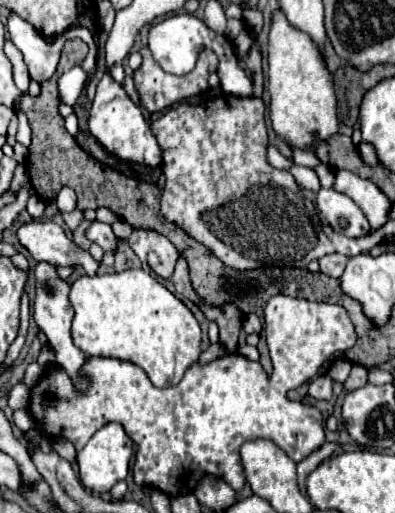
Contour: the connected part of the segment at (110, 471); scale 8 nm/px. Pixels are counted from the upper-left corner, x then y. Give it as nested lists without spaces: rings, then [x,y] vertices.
[[[114,422],[112,424],[106,424],[78,452],[78,456],[76,456],[76,462],[78,462],[78,478],[80,478],[80,482],[88,490],[92,490],[96,494],[110,492],[110,488],[116,482],[120,482],[120,480],[124,480],[128,476],[130,458],[132,458],[132,440],[124,432],[124,428],[120,424],[114,424]]]

